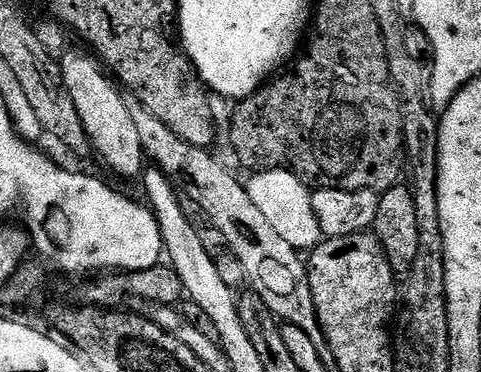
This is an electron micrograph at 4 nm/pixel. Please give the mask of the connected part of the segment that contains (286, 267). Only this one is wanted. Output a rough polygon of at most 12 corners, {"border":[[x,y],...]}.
{"border":[[136,99],[145,157],[226,237],[251,291],[323,349],[308,270],[250,194]]}

